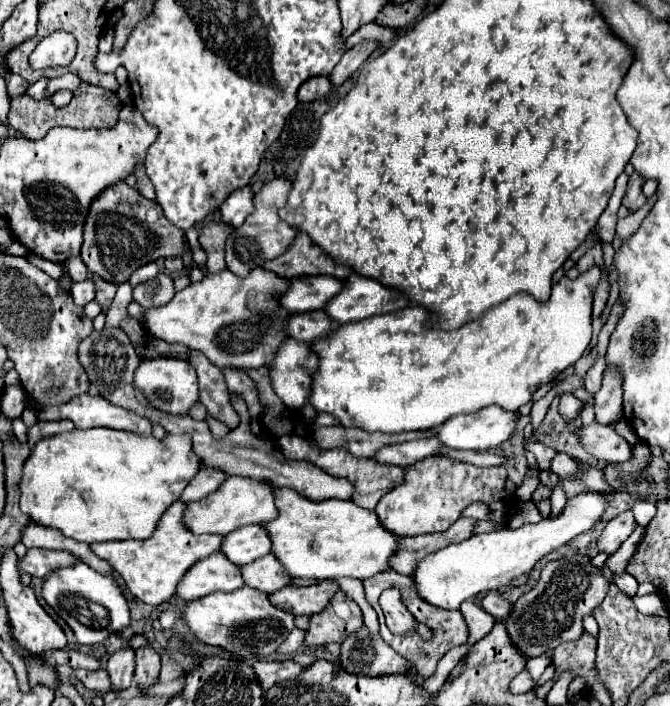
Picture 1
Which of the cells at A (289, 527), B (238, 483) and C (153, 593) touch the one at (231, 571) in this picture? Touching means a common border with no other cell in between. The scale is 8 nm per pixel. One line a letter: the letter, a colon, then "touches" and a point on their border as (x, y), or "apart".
A: apart
B: apart
C: touches (192, 567)

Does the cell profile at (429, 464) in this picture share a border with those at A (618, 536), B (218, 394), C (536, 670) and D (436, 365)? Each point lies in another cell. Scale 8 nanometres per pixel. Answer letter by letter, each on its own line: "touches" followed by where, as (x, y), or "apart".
A: apart
B: apart
C: apart
D: apart

